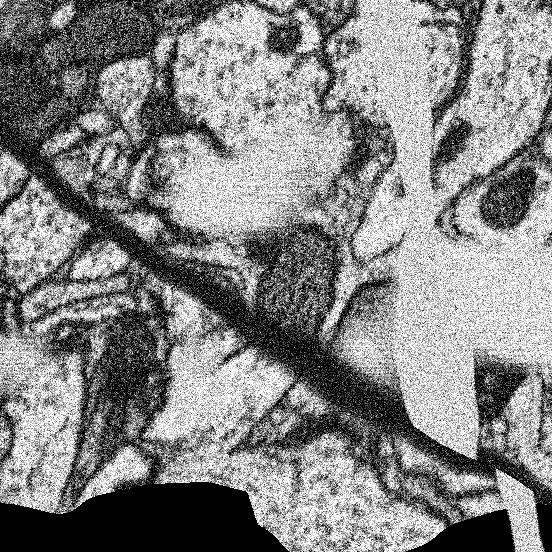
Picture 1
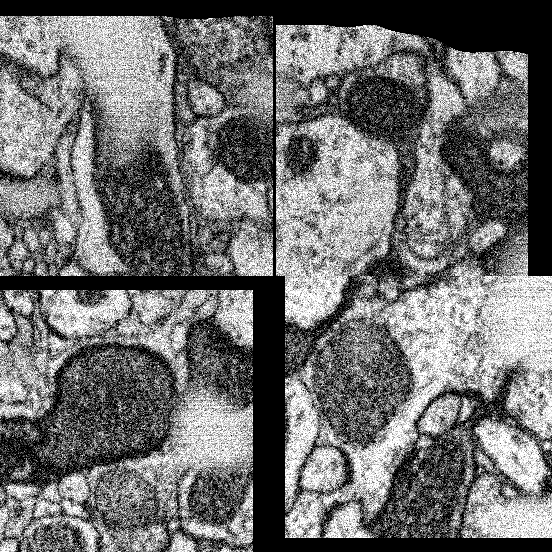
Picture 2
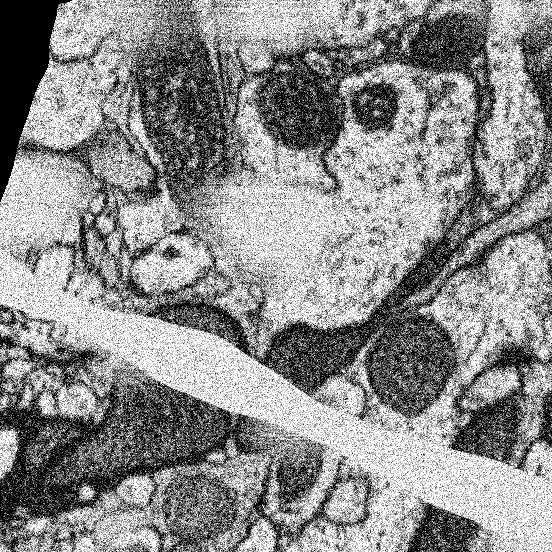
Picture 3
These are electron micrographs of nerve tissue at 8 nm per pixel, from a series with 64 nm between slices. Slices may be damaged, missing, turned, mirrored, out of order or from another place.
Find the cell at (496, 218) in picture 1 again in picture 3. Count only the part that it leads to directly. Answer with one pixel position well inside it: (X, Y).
(181, 261)

